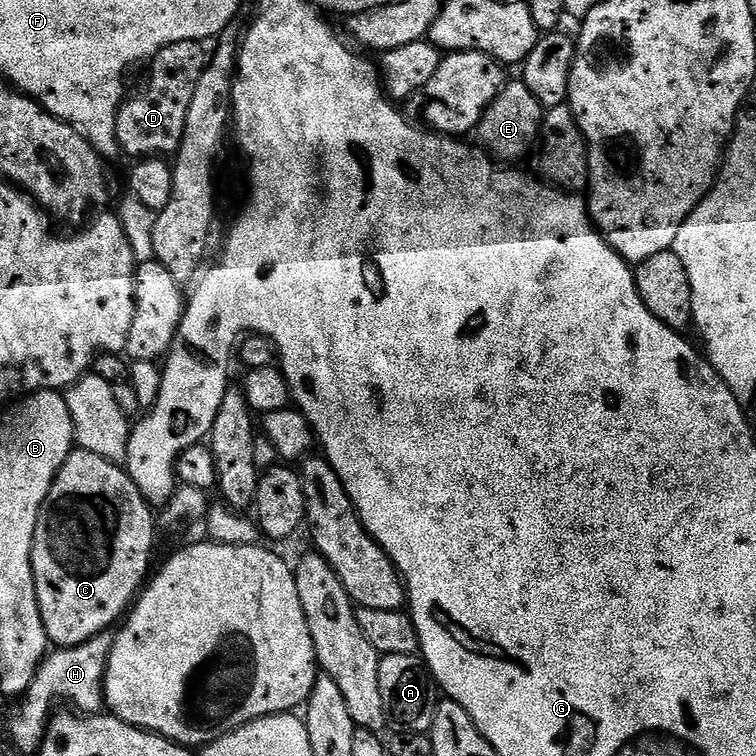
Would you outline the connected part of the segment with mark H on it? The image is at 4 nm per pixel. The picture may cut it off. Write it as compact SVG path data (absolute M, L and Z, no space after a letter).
M111 631L101 632L85 644L73 648L56 648L47 653L28 691L19 697L17 704L20 705L13 710L12 721L8 724L8 732L12 735L10 743L17 753L39 753L40 744L44 741L44 731L48 728L49 719L54 712L52 707L59 700L73 704L68 706L80 714L96 714L105 707L104 675L113 639Z

